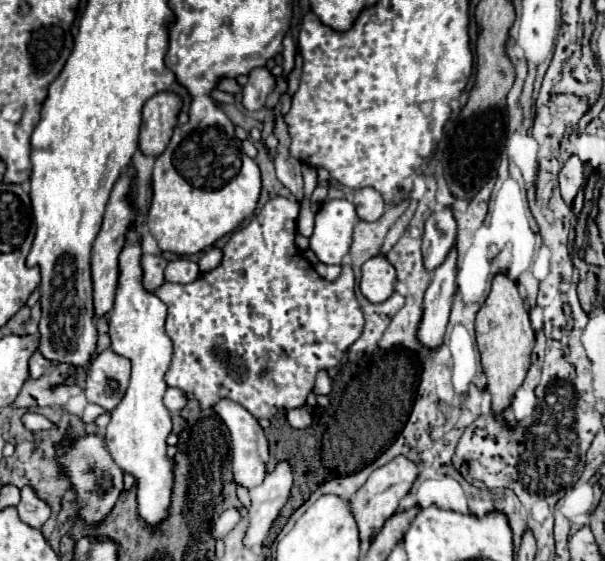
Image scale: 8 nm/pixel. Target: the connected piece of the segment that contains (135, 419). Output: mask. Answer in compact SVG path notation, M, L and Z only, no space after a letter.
M132 230L126 238L126 246L120 254L120 284L112 308L110 318L110 338L112 350L122 354L132 364L132 378L130 386L122 398L122 402L112 410L110 424L106 428L106 444L112 452L116 464L130 476L134 476L136 484L136 502L138 502L138 518L142 520L144 528L152 536L160 536L160 524L170 518L170 504L172 504L172 486L174 462L166 456L166 438L172 432L170 412L164 408L162 398L166 392L164 374L170 366L172 356L172 342L164 332L166 320L166 306L158 296L146 292L142 286L142 272L140 272L140 236Z

